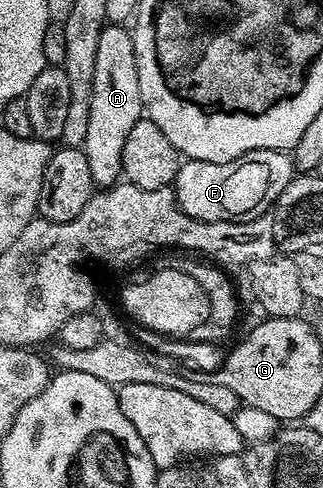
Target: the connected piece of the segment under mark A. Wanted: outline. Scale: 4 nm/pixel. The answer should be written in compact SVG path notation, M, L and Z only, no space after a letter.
M108 23L97 38L97 63L93 66L93 98L89 102L89 130L85 130L83 153L89 162L89 174L100 189L120 183L123 174L123 147L129 130L144 119L143 95L135 43L126 27Z

